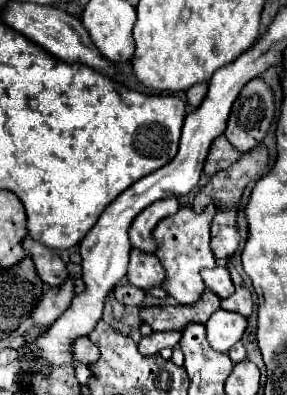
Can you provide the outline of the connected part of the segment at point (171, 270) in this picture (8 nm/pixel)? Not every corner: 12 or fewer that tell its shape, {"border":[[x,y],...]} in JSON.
{"border":[[180,206],[152,230],[166,270],[162,290],[178,304],[206,290],[200,270],[216,266],[210,222]]}

